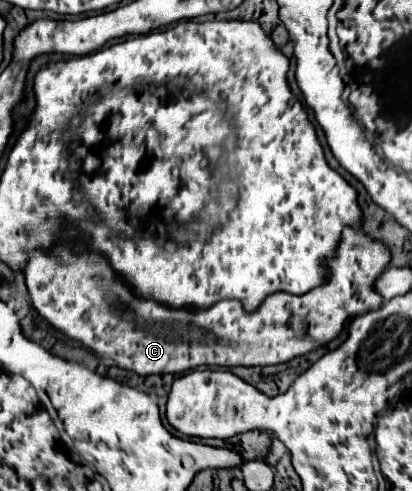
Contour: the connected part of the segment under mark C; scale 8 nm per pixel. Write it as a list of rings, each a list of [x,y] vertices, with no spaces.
[[[346,228],[342,232],[342,242],[338,246],[338,256],[330,260],[330,280],[320,288],[310,290],[308,294],[294,296],[286,292],[276,292],[268,296],[256,312],[246,312],[238,300],[220,300],[212,308],[202,312],[186,312],[176,308],[166,308],[162,304],[154,304],[148,300],[140,300],[132,296],[130,288],[122,278],[114,276],[112,268],[98,254],[86,252],[76,256],[72,252],[72,244],[60,242],[52,254],[34,252],[26,266],[26,286],[30,292],[32,308],[38,312],[42,320],[46,320],[54,330],[62,332],[70,340],[80,342],[84,348],[90,348],[96,356],[110,358],[118,368],[132,370],[140,376],[150,374],[166,374],[166,372],[186,372],[196,366],[270,366],[290,362],[296,356],[302,356],[314,348],[324,346],[334,340],[344,322],[370,312],[382,306],[382,296],[374,292],[374,280],[386,270],[390,262],[390,250],[382,244],[366,236],[362,230]]]

